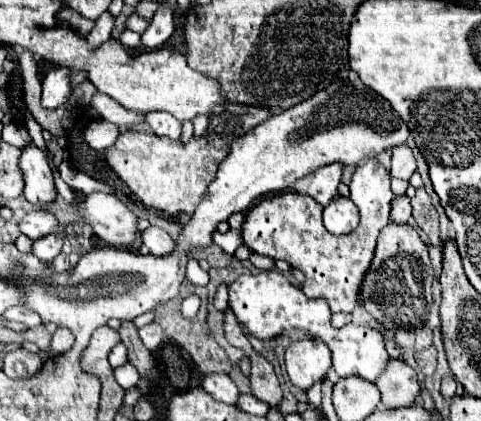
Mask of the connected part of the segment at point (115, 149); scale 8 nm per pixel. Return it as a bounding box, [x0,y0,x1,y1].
[105,103,271,215]

